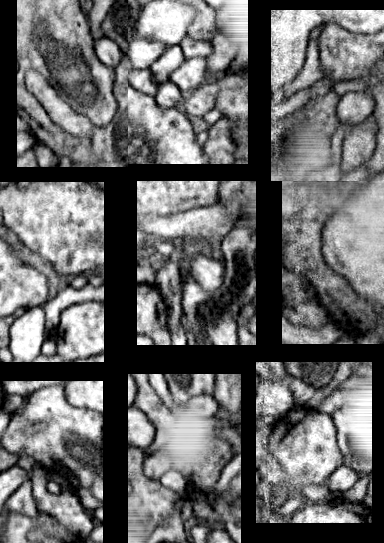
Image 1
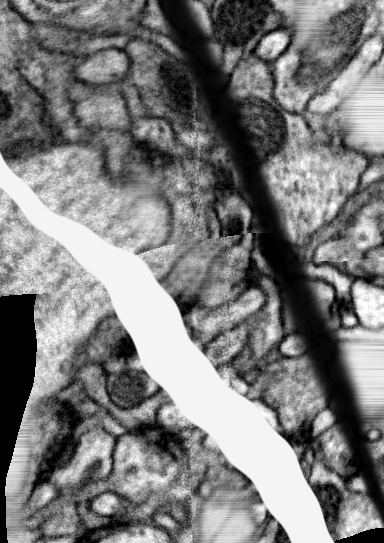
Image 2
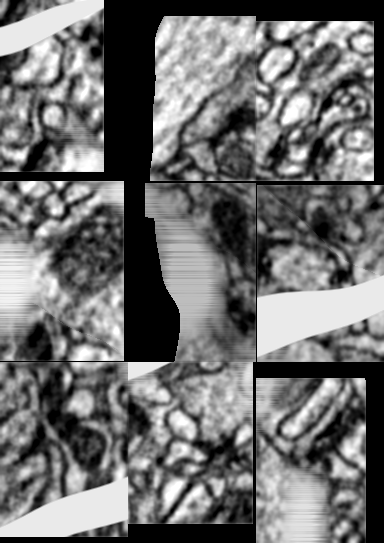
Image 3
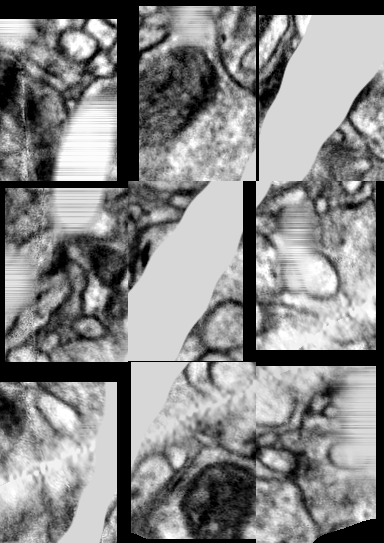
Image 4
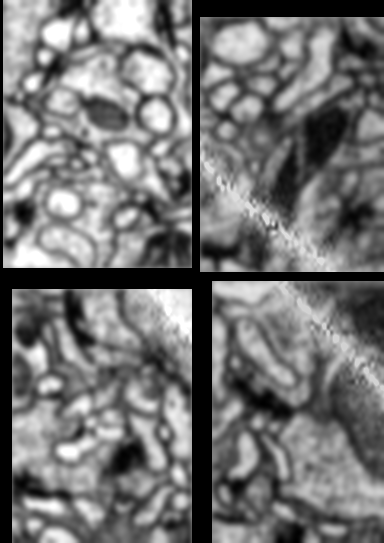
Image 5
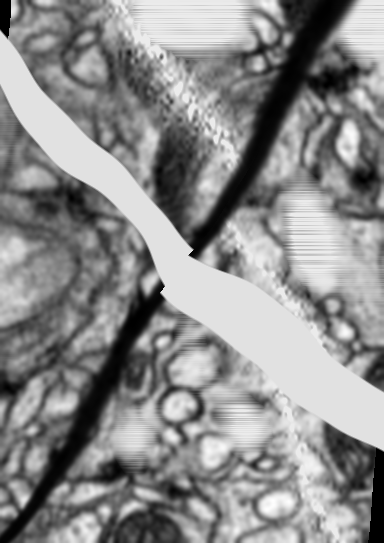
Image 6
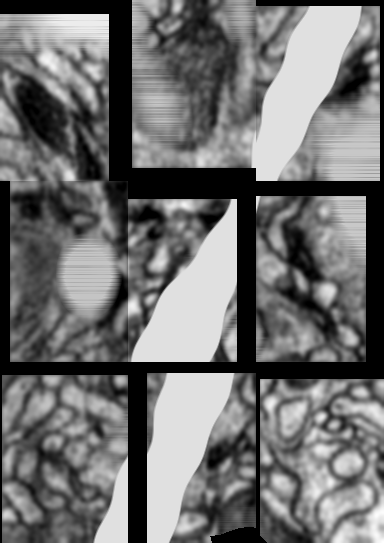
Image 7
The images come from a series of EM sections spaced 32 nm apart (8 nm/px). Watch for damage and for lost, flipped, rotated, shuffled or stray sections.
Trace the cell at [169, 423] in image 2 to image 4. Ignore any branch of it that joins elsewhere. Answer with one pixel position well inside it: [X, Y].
[27, 357]

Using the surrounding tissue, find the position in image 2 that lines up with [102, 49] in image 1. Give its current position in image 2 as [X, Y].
[281, 39]

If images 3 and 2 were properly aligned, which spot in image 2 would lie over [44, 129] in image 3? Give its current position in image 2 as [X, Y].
[92, 516]

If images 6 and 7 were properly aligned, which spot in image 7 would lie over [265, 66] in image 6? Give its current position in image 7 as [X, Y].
[159, 39]

